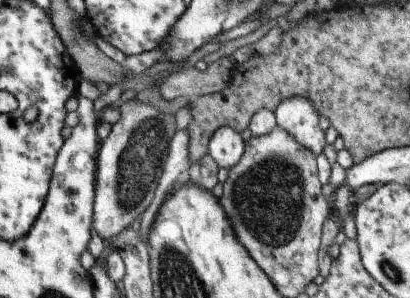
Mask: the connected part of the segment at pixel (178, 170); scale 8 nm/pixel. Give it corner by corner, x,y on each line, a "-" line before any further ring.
180,129
173,133
168,143
168,153
163,168
161,169
161,177
158,180
157,187
153,193
151,203
140,214
141,220
139,225
139,234
143,242
147,243
147,231
153,222
155,213
160,208
161,202
167,193
171,192
174,184
186,174
190,161
187,153
187,145
189,143
189,135
184,129

